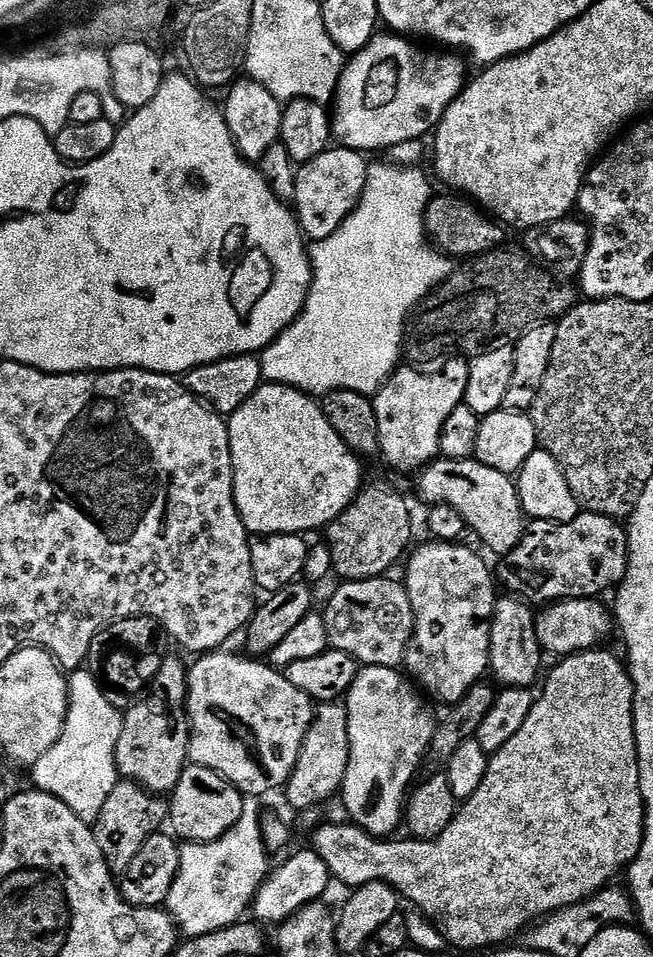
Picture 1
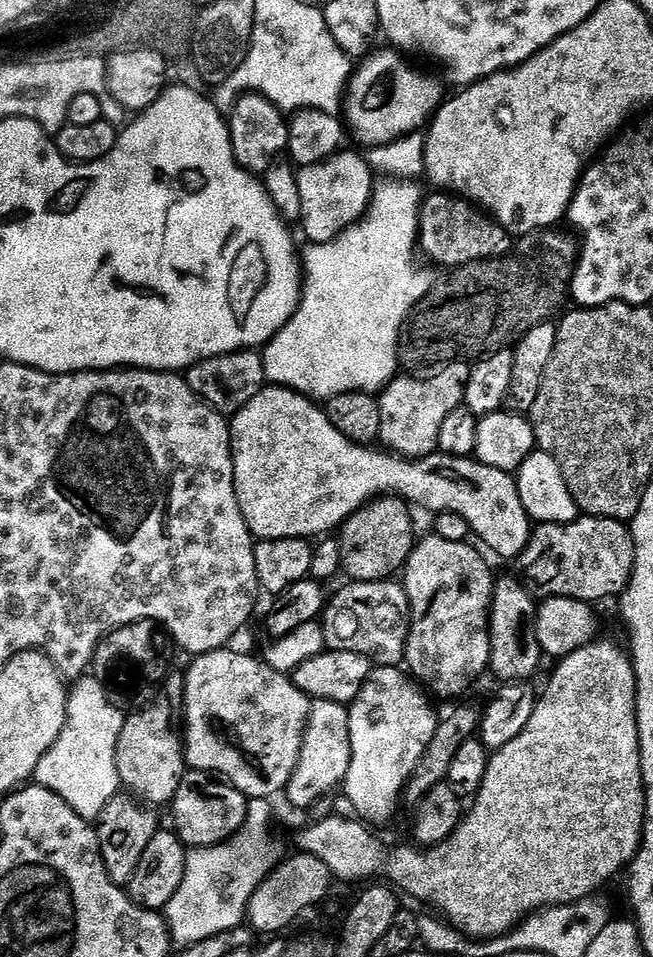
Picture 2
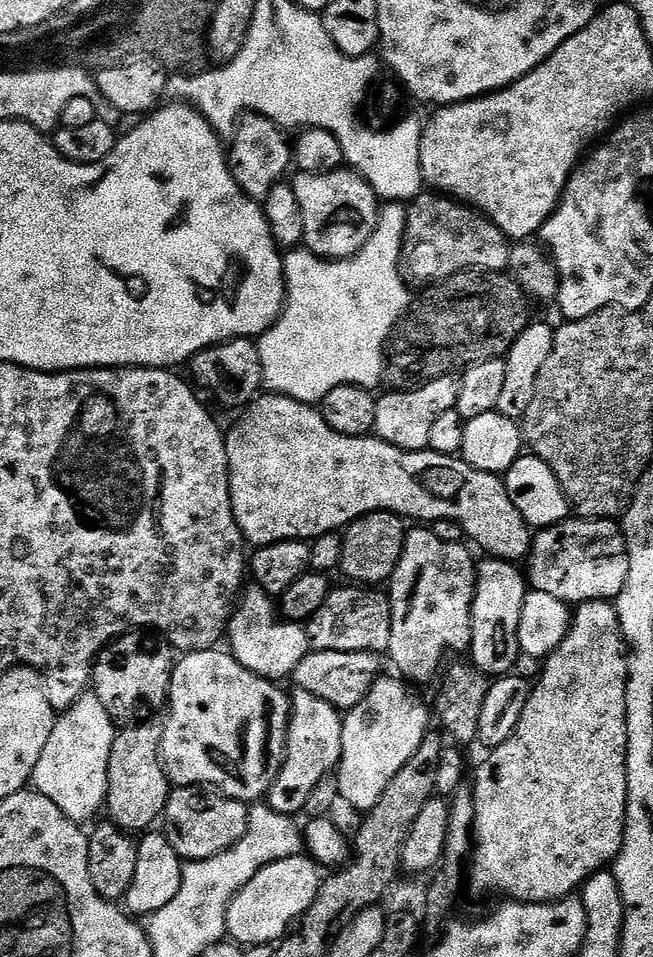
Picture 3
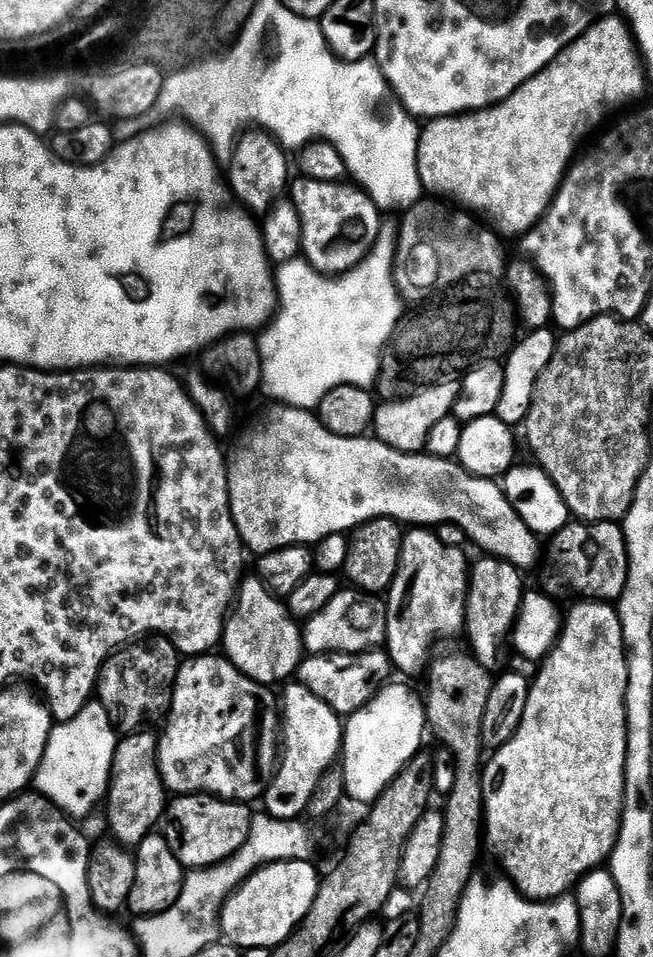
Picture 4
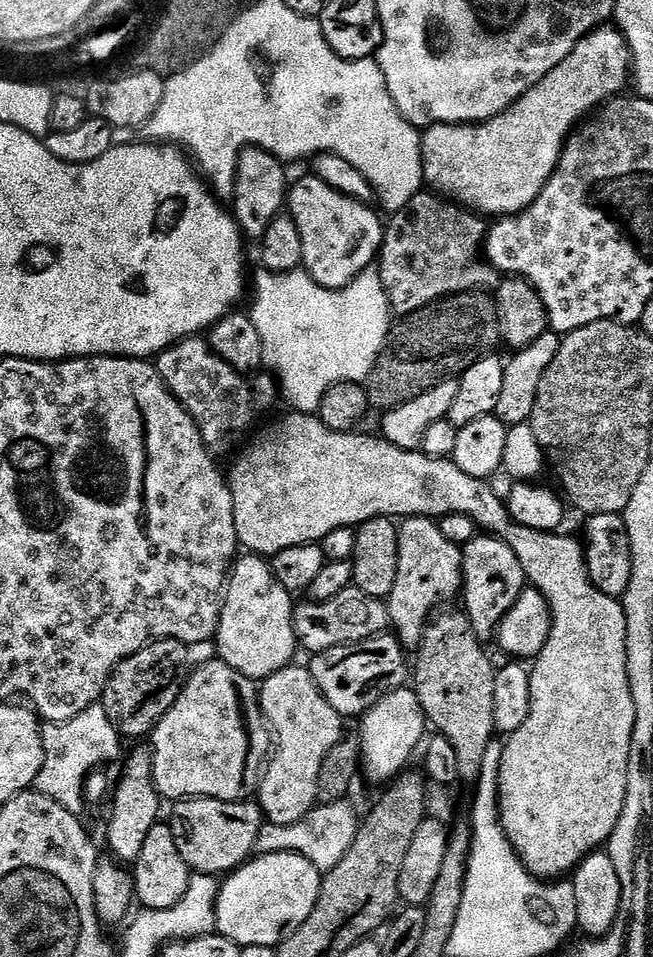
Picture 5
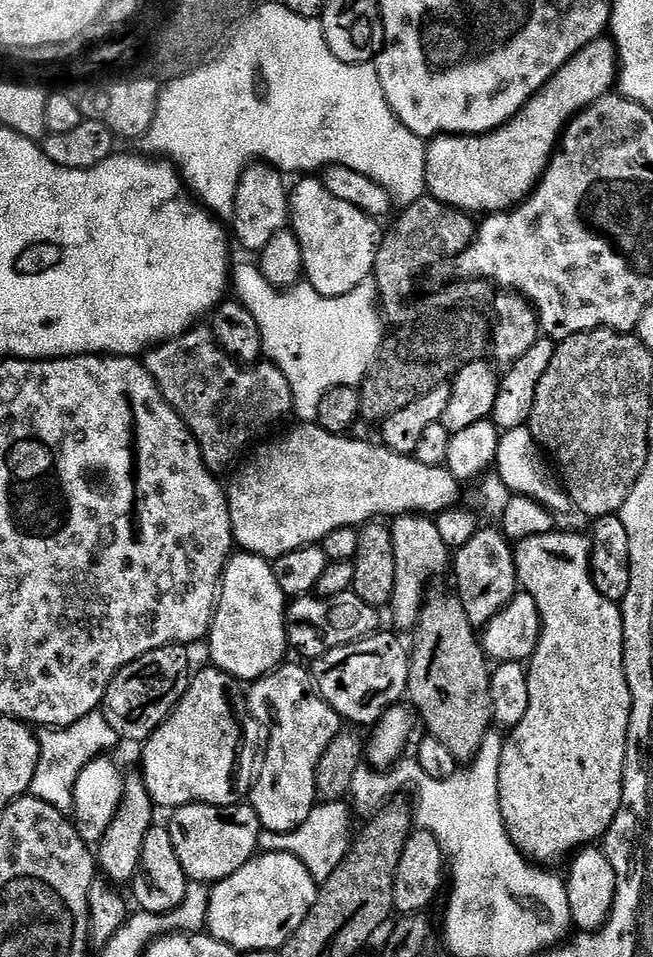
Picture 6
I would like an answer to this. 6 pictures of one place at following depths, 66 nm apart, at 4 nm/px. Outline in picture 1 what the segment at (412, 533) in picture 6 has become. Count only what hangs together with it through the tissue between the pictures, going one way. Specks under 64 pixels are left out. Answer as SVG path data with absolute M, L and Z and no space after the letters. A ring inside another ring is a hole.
M464 542L431 543L422 545L416 553L413 551L406 560L408 577L403 577L402 583L408 589L410 606L416 615L416 631L408 644L404 664L407 675L425 693L428 691L434 699L441 700L444 706L451 706L457 704L475 684L481 683L489 671L490 630L498 599L497 581L493 569L491 572L487 562L474 549L467 548Z

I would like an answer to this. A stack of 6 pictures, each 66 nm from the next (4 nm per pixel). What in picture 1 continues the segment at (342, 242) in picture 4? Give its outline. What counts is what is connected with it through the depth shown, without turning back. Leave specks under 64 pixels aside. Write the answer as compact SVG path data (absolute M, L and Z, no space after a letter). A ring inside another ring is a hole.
M329 146L318 158L299 165L296 169L296 198L294 212L300 221L300 230L309 241L325 240L334 234L346 222L346 218L356 208L356 203L362 198L366 178L368 177L369 161L365 153L358 152L347 146Z

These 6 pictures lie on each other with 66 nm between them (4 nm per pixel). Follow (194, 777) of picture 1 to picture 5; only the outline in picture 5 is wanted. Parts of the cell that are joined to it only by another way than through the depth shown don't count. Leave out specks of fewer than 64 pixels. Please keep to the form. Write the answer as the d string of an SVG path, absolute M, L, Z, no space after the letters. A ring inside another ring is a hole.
M189 798L173 803L170 823L178 854L196 874L231 874L253 855L266 817L259 803L247 800Z

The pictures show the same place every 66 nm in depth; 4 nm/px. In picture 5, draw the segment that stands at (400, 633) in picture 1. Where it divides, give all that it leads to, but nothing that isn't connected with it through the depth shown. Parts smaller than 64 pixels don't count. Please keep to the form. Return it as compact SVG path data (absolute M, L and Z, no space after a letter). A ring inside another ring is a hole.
M355 586L342 590L342 594L338 594L321 604L315 602L303 603L295 605L292 613L292 625L296 631L297 645L303 651L305 648L308 654L325 652L334 646L342 646L343 644L357 644L360 640L369 640L372 636L381 635L390 624L387 603L384 600L374 599L370 594L362 594L362 590L358 590Z

